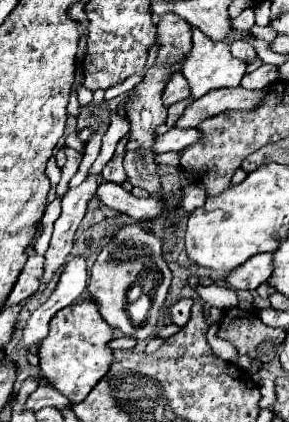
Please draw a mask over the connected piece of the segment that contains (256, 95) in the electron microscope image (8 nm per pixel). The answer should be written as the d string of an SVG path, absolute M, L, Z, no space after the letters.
M242 86L238 88L220 88L218 92L208 92L206 96L194 100L184 114L178 118L176 126L180 128L194 128L200 122L218 116L228 110L242 110L250 112L262 104L266 98L266 90L246 90Z

